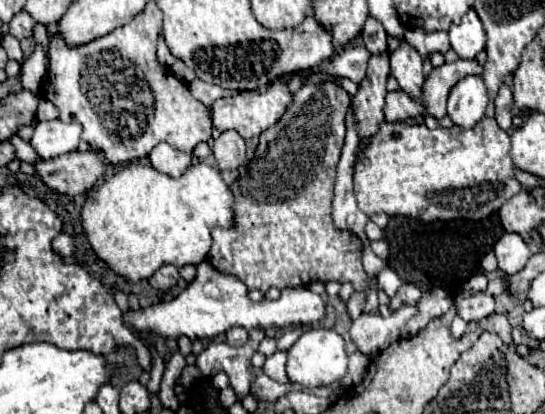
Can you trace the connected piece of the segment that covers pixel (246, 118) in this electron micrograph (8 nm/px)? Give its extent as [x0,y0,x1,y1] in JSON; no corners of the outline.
[212,83,292,139]

